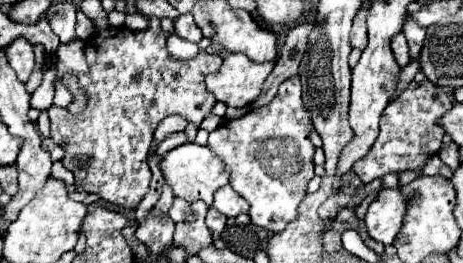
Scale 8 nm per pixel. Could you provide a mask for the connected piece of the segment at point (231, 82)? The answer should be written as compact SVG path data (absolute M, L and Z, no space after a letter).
M228 54L220 72L206 76L206 86L214 92L216 100L236 108L246 106L260 96L272 68L274 62L256 64L244 54Z

